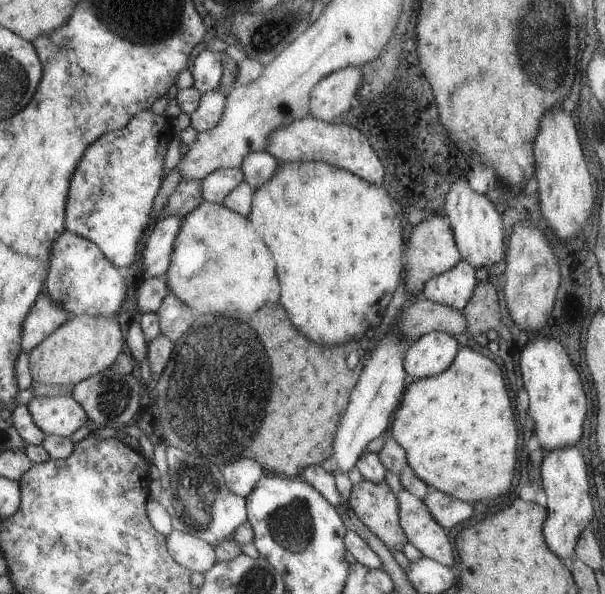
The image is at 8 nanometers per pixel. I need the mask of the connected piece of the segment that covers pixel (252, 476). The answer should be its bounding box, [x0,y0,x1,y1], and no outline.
[223,457,263,497]

